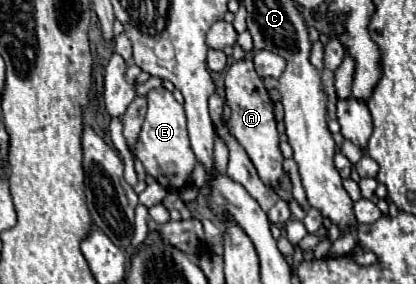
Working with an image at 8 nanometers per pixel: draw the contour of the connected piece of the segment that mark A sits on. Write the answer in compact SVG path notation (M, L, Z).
M251 55L243 61L235 61L227 73L225 73L225 87L227 87L227 105L231 107L231 119L229 127L235 139L239 139L241 147L247 151L251 163L255 165L259 177L269 187L277 187L279 179L283 177L283 155L279 149L279 133L273 117L273 103L269 99L269 93L261 81L261 77L255 73Z

